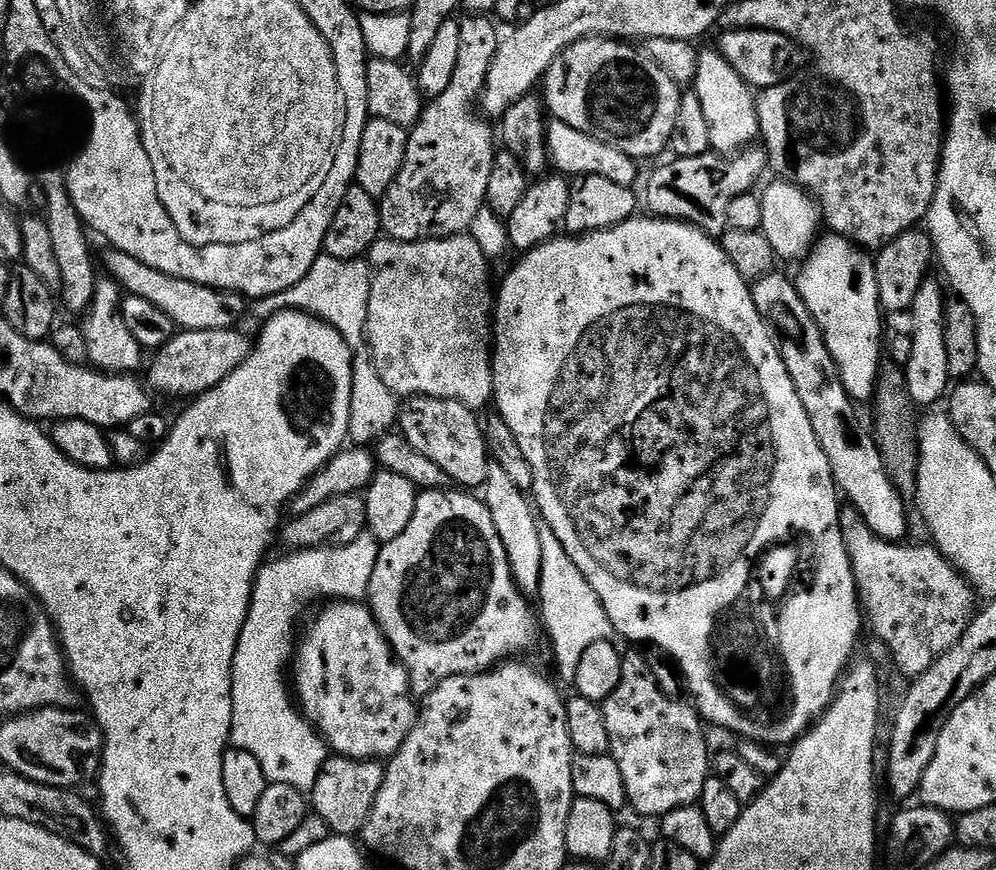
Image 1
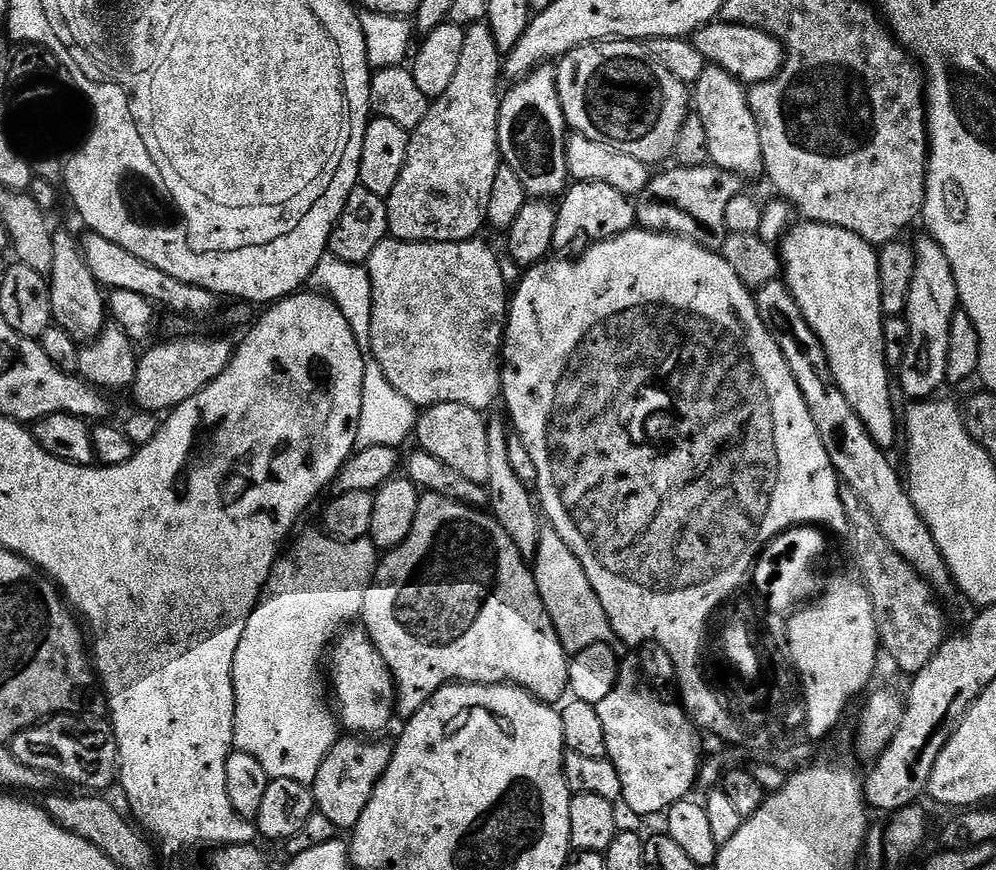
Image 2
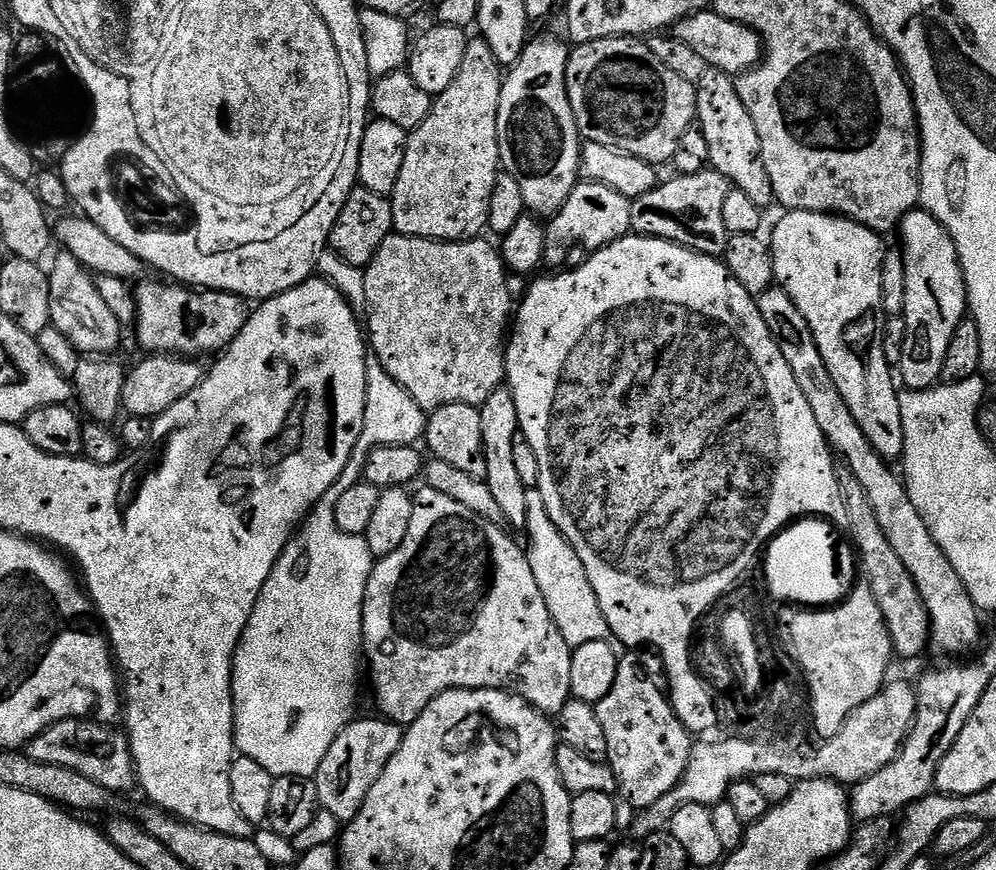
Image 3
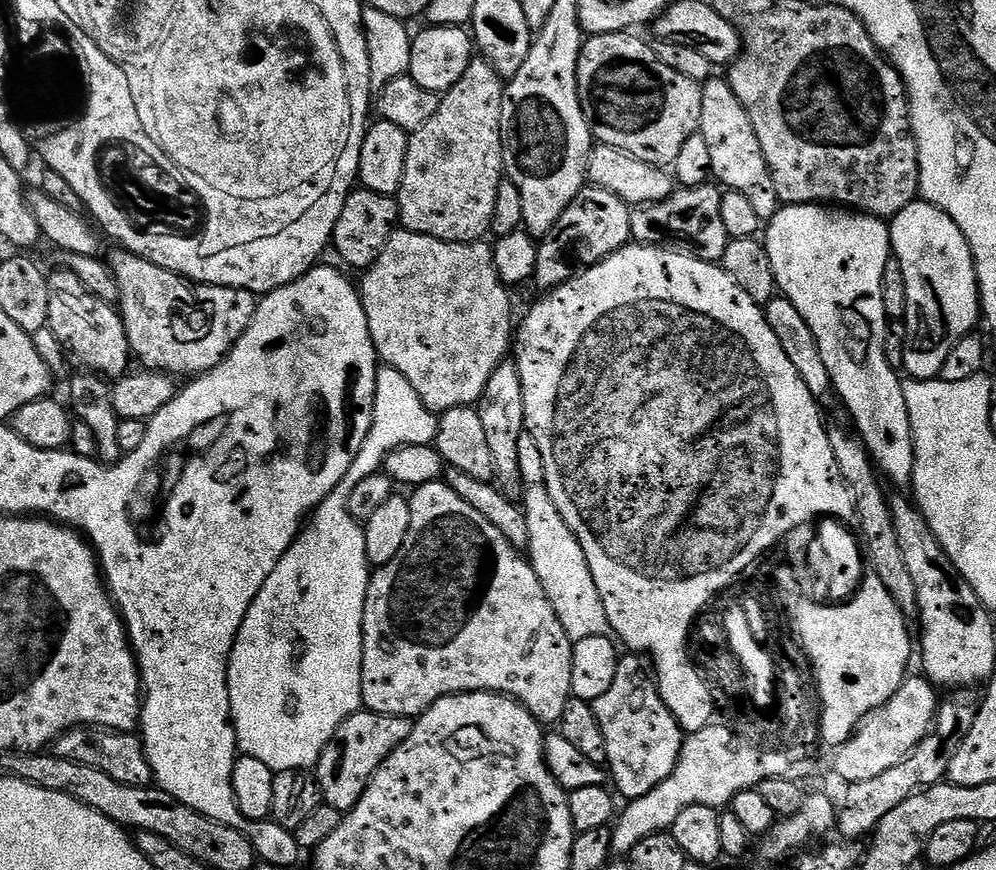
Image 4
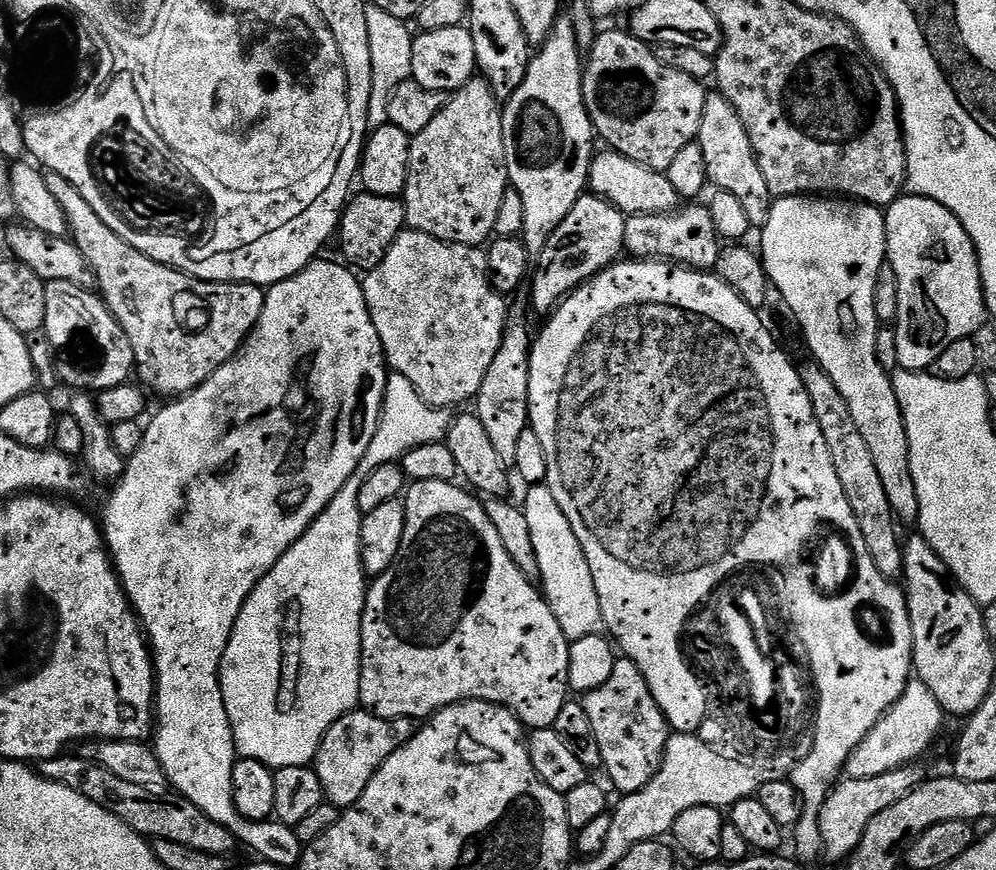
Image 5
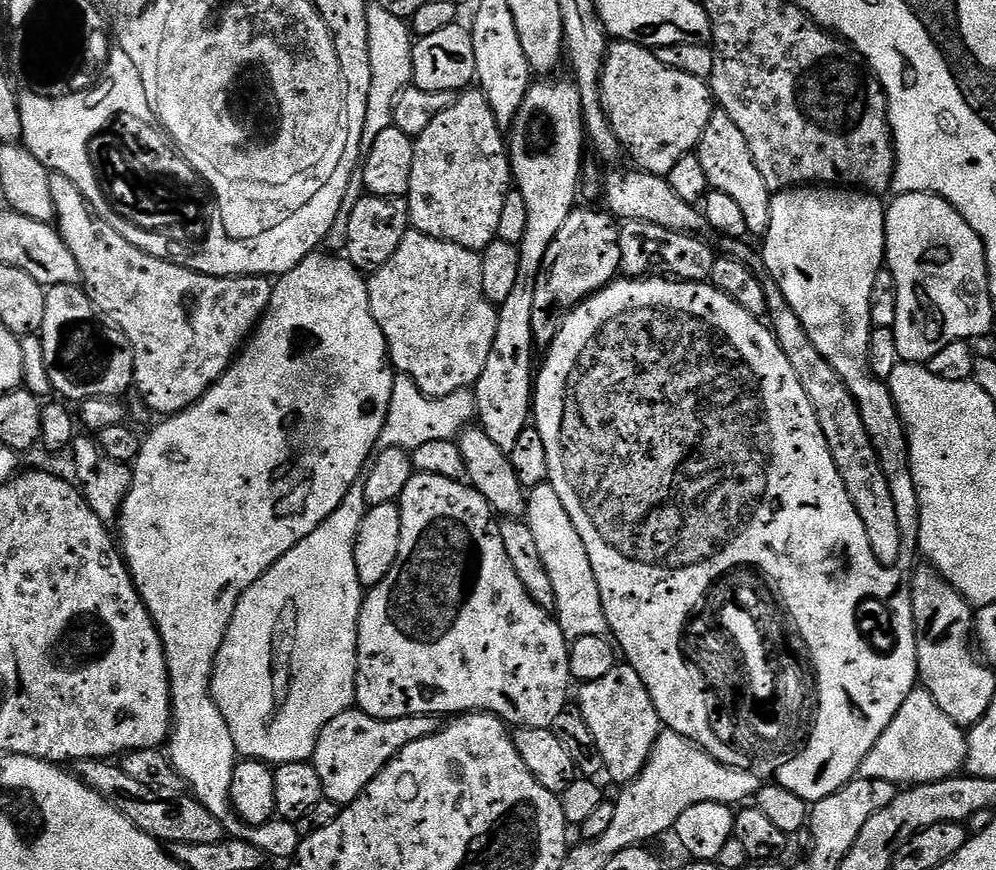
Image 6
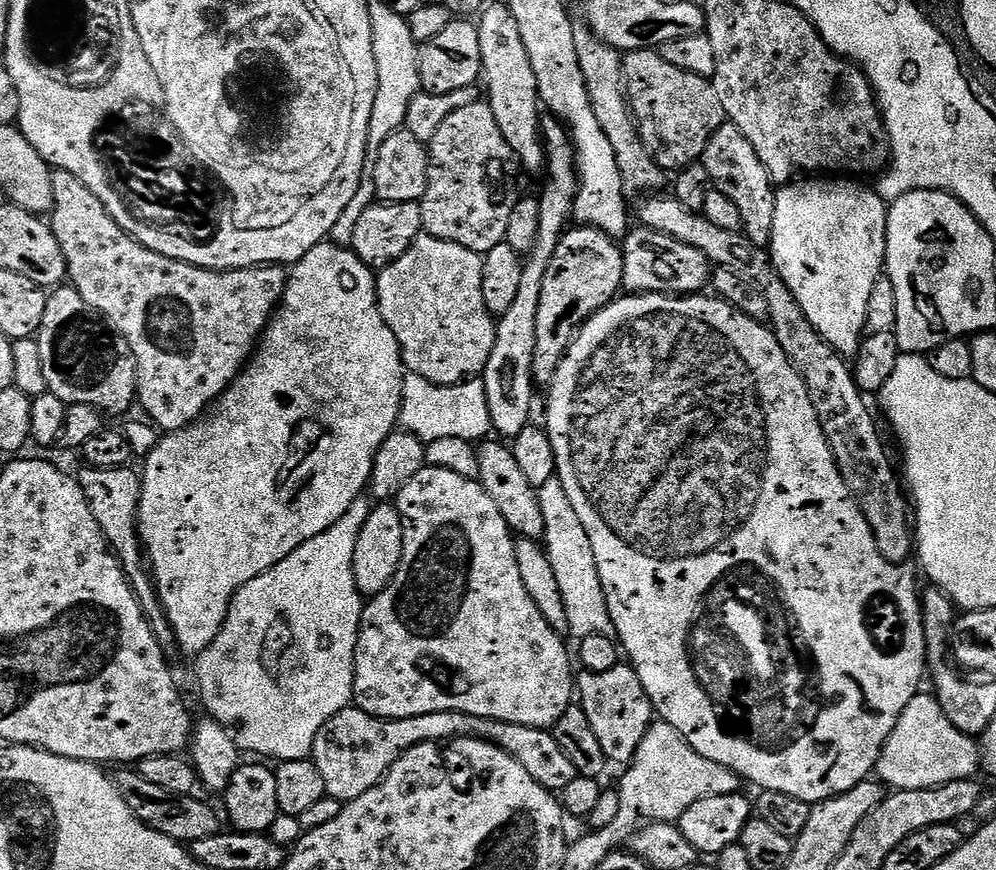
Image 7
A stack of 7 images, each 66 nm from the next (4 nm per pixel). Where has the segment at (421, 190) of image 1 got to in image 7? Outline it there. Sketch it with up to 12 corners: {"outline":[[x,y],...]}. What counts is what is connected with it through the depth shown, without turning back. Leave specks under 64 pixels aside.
{"outline":[[492,107],[454,110],[426,149],[423,231],[503,244],[514,153]]}

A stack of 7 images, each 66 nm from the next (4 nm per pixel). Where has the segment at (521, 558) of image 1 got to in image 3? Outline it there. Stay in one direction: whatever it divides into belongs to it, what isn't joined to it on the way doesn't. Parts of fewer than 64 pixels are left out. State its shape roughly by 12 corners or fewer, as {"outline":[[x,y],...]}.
{"outline":[[514,394],[479,407],[486,480],[504,524],[527,529],[529,488],[514,463]]}

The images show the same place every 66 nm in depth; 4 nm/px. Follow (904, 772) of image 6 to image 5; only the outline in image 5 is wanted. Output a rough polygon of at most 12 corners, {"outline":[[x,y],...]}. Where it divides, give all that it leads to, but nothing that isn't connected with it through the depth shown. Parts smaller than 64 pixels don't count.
{"outline":[[918,678],[852,753],[850,780],[917,763],[944,728]]}

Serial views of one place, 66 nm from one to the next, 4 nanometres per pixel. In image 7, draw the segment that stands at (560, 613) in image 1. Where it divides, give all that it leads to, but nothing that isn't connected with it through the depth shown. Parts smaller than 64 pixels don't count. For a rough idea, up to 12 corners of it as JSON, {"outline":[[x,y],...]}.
{"outline":[[559,478],[538,490],[568,632],[615,637],[590,537]]}

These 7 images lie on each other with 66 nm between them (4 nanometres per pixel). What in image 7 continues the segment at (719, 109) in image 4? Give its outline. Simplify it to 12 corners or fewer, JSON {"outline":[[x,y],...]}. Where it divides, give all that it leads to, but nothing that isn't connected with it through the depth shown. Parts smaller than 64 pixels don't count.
{"outline":[[724,123],[704,147],[711,187],[771,245],[777,189],[742,130]]}

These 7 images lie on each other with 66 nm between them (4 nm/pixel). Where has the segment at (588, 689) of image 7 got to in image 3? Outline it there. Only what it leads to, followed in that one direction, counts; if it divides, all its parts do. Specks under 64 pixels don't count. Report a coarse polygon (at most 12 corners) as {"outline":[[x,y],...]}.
{"outline":[[640,654],[595,704],[622,800],[678,786],[694,743]]}

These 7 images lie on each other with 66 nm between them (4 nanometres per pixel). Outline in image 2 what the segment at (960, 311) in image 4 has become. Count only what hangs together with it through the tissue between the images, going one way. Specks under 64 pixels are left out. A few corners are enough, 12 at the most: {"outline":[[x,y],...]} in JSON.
{"outline":[[931,235],[915,241],[898,388],[913,401],[946,384],[960,295]]}

